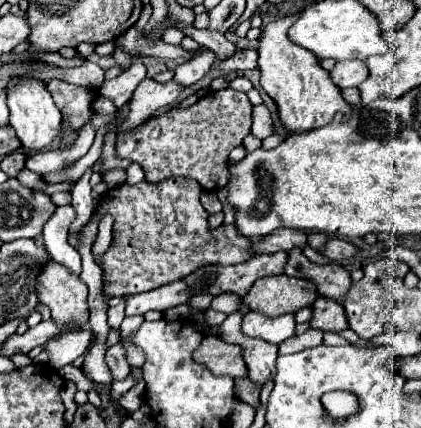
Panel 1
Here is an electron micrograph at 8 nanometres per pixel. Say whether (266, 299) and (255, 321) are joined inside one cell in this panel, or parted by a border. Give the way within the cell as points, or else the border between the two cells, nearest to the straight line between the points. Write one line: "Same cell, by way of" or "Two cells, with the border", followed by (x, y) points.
Two cells, with the border (250, 311), (263, 312), (266, 316), (271, 316), (272, 318), (277, 318), (282, 314), (289, 314), (290, 312), (295, 314)

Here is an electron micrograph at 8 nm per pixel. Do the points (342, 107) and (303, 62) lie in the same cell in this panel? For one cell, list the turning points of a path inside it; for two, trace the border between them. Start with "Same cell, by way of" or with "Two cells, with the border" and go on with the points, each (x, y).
Same cell, by way of (325, 87)

